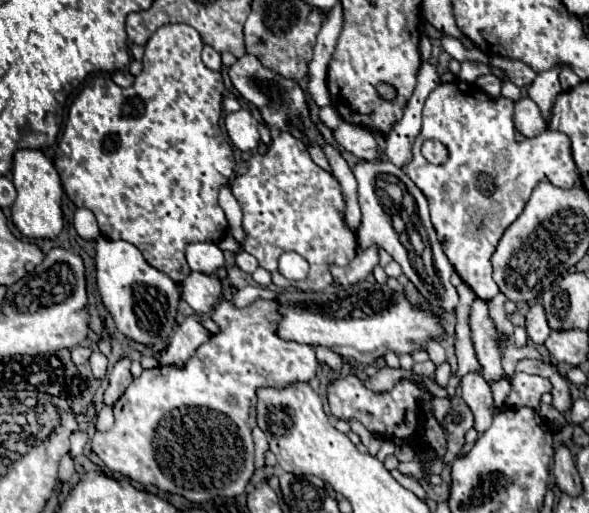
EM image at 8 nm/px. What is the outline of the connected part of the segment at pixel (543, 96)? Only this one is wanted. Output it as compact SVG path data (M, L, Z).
M557 64L551 70L537 74L537 78L533 80L533 84L529 88L529 98L539 106L541 114L547 122L553 114L553 105L557 96L563 92L561 84L559 84L561 68L563 68L563 64Z

